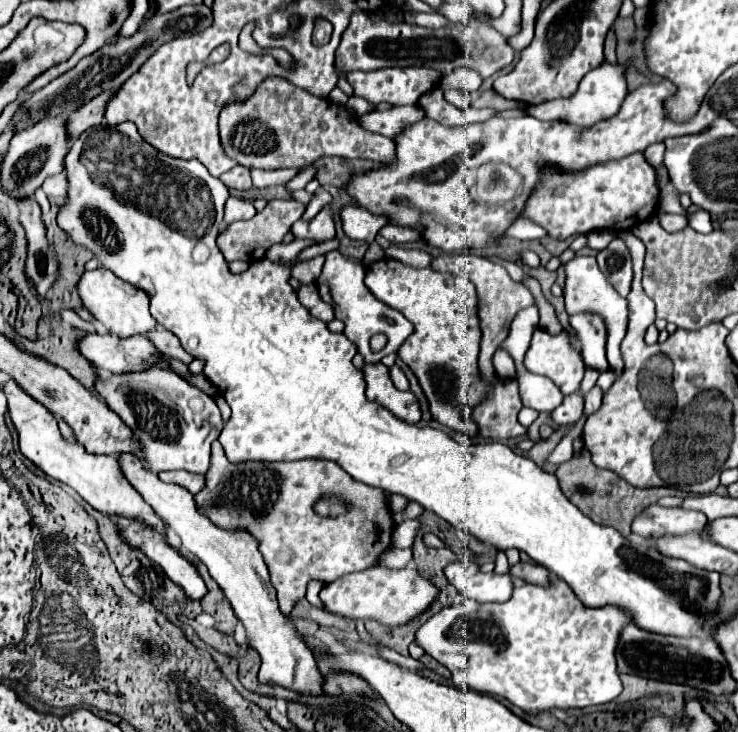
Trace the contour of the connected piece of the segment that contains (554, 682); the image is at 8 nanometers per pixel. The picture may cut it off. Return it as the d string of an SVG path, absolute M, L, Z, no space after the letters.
M551 576L551 580L553 584L549 584L549 588L535 584L515 588L511 600L503 604L477 604L467 598L463 604L441 608L439 614L431 616L427 624L419 628L415 640L427 654L453 672L455 686L479 694L501 696L531 714L549 708L585 708L615 700L623 690L615 668L615 648L625 624L633 622L629 620L629 612L615 604L601 608L583 606L563 580L555 576Z

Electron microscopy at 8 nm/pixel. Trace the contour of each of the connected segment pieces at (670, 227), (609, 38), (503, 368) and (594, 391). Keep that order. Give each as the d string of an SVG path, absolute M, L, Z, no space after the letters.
M661 214L661 216L659 216L659 222L661 222L661 226L663 226L667 232L677 232L677 230L683 230L683 228L687 226L687 216Z
M611 27L607 33L605 44L604 44L604 55L605 59L611 64L618 64L616 57L616 36L614 28Z
M499 348L493 354L493 366L501 378L515 378L515 364L513 364L513 358L507 350Z
M593 386L593 388L585 394L585 414L587 414L587 416L593 414L593 412L601 406L601 398L603 398L603 392L601 392L601 388L597 388L597 386Z

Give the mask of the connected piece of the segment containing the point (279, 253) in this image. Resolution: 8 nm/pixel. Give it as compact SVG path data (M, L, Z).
M293 240L289 244L273 244L273 248L269 248L267 252L267 260L271 262L277 262L277 264L291 264L297 260L299 252L313 246L313 244L319 244L319 242L313 242L313 240Z

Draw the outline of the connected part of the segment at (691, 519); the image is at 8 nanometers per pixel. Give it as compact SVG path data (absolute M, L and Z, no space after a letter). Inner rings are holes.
M651 504L633 520L631 532L643 538L659 538L665 534L693 534L707 524L703 512L693 512L685 508L665 508Z

